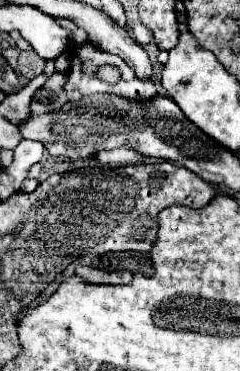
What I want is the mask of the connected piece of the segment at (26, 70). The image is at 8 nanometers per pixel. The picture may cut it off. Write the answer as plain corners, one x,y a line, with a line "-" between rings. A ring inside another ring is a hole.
21,52
19,54
19,72
25,80
35,78
39,72
43,72
43,68
39,68
39,56
35,52

